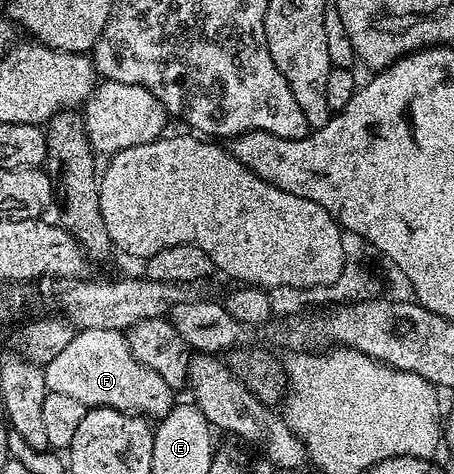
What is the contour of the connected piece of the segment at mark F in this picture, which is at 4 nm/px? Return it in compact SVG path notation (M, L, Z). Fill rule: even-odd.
M91 328L77 330L71 344L48 362L45 367L45 388L48 393L59 396L71 396L87 408L110 406L124 414L136 414L150 420L160 420L167 416L175 405L174 387L151 372L131 355L126 335L119 330Z

